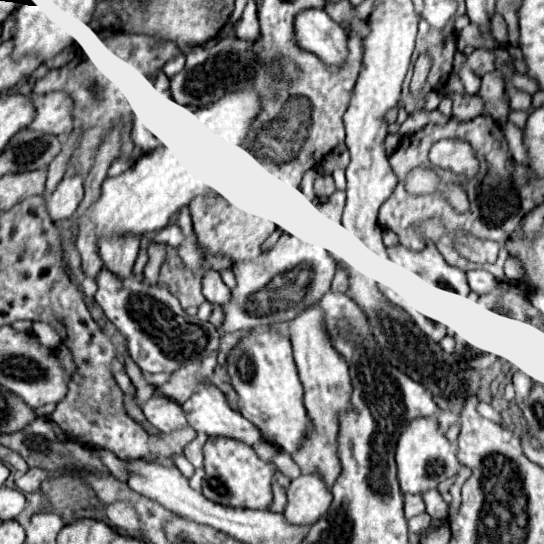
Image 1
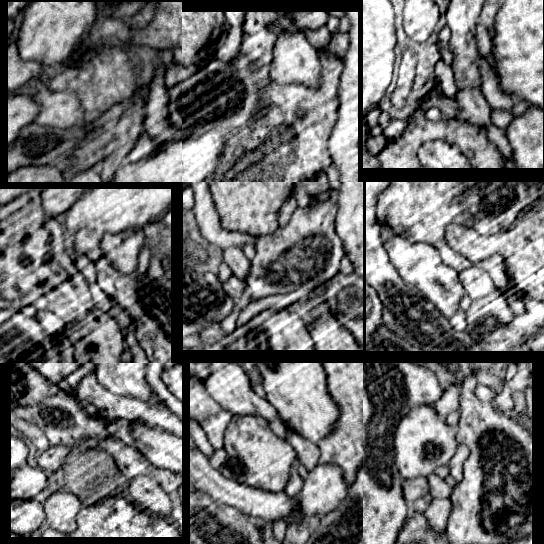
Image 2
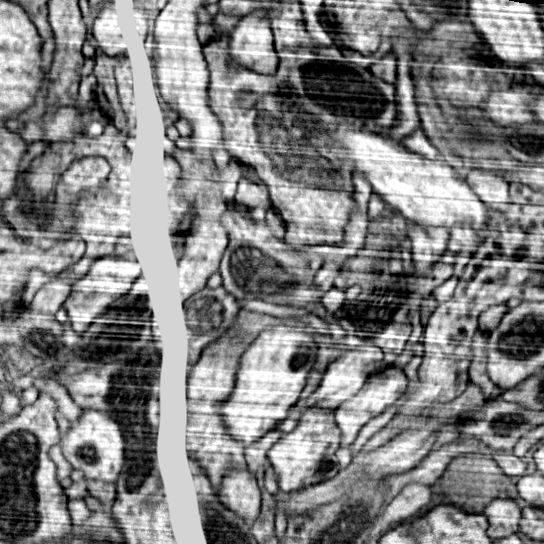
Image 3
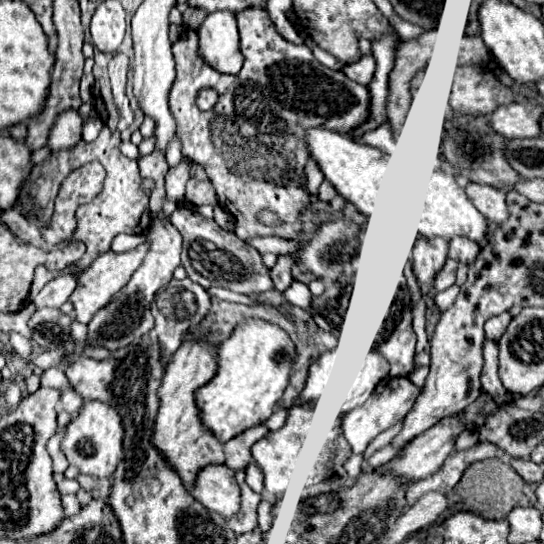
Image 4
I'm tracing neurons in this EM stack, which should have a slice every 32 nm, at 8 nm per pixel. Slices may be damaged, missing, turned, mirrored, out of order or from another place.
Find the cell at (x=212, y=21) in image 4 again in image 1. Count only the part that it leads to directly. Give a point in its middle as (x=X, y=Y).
(x=315, y=33)

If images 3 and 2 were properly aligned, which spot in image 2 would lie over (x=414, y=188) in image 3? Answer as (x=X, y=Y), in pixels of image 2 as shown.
(x=134, y=196)

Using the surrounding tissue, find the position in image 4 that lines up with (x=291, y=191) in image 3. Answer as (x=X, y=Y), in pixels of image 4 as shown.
(x=238, y=185)

